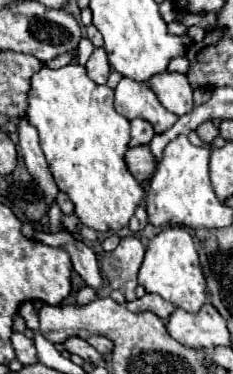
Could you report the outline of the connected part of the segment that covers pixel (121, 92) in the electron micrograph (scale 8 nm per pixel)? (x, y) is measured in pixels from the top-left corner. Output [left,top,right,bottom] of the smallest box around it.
[114,77,178,133]

